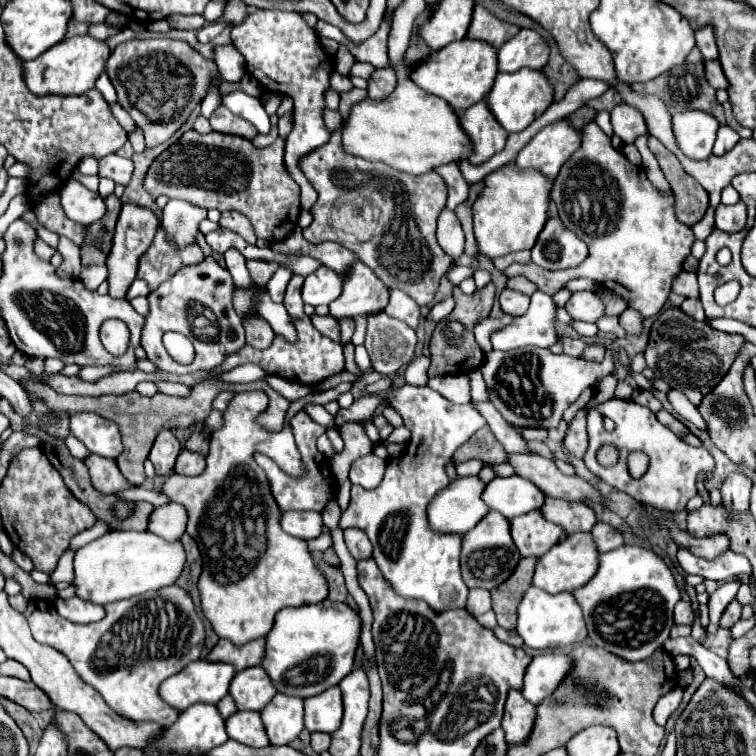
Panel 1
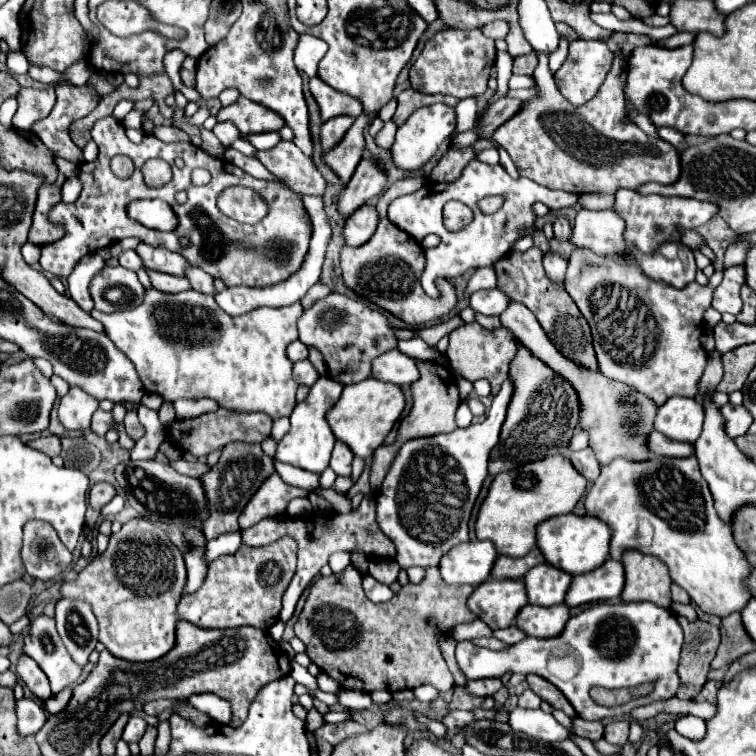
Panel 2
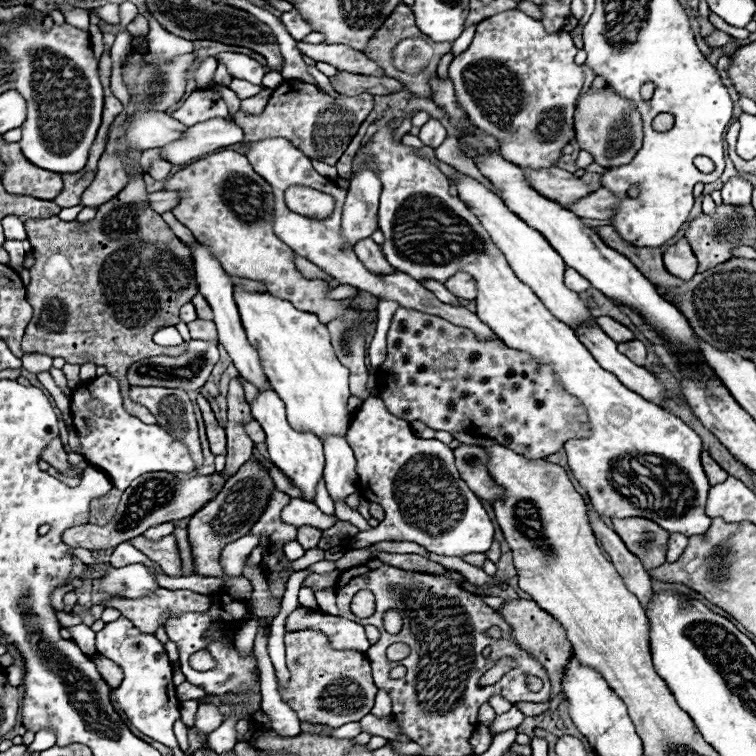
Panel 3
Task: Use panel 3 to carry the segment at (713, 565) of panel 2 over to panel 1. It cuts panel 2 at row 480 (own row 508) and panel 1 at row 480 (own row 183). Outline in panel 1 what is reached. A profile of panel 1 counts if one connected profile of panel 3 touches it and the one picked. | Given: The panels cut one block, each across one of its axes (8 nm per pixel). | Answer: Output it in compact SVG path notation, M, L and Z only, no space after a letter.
M404 384L402 388L390 392L388 400L390 406L404 418L404 426L412 430L410 444L400 458L388 460L386 474L374 490L352 486L350 480L338 485L337 500L344 512L338 528L362 528L368 534L380 572L400 596L420 598L436 612L464 608L468 586L460 576L462 536L432 532L426 520L426 506L434 494L450 482L444 464L452 458L460 444L486 426L486 420L480 412L476 412L476 408L472 408L472 404L452 404L432 388Z

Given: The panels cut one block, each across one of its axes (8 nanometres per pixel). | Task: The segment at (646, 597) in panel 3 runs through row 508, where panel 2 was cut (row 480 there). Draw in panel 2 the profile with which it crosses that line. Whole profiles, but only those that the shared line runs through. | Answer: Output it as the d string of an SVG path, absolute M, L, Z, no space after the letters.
M590 448L580 450L580 452L572 452L570 454L570 462L574 464L574 468L588 480L594 482L596 476L600 476L600 464L596 460L596 456L592 454Z

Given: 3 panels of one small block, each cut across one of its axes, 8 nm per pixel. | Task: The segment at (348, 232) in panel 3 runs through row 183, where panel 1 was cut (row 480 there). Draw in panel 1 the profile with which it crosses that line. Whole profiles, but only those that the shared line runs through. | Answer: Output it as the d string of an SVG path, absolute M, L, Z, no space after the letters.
M376 454L362 456L350 468L350 482L368 490L376 488L384 476L384 468L386 468L386 460L378 458Z

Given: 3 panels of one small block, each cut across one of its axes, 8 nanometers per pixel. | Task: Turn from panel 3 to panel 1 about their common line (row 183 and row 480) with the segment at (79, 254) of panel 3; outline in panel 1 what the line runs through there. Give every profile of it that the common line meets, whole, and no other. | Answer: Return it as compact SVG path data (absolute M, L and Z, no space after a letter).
M22 380L20 382L26 392L30 396L34 396L36 400L44 402L50 410L54 412L96 412L100 416L108 416L108 420L116 422L122 434L122 442L124 442L124 452L120 454L118 468L124 474L124 478L136 486L140 486L144 482L144 460L152 448L152 442L156 438L156 434L162 428L168 430L178 430L178 428L190 428L196 422L204 422L206 416L210 414L210 400L214 400L222 390L226 390L224 382L204 382L204 384L196 384L190 390L190 396L186 398L176 398L176 396L166 396L166 394L154 394L154 396L142 396L136 390L134 392L126 392L120 396L114 394L106 394L106 396L64 396L58 394L54 388L48 388L46 384L40 384L40 380Z

